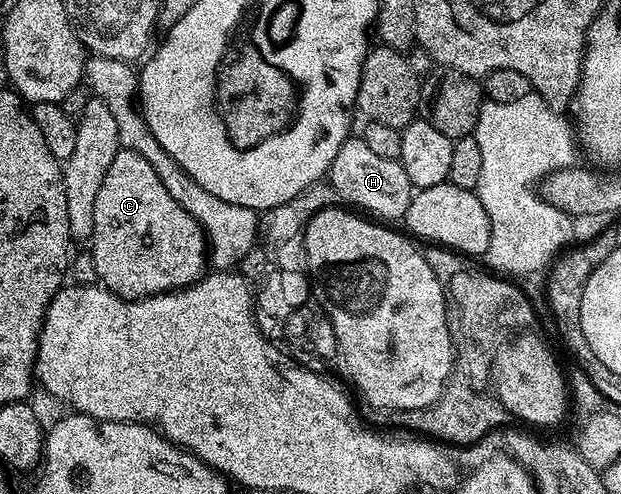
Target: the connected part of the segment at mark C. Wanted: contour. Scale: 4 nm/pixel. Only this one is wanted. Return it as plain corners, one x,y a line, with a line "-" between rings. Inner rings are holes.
120,148
97,190
89,252
96,265
98,284
124,301
138,301
140,297
150,297
152,293
170,293
172,289
194,285
204,276
209,265
207,239
197,219
193,219
193,215
189,215
189,211
178,205
173,195
161,187
157,171
153,171
141,155
125,148

